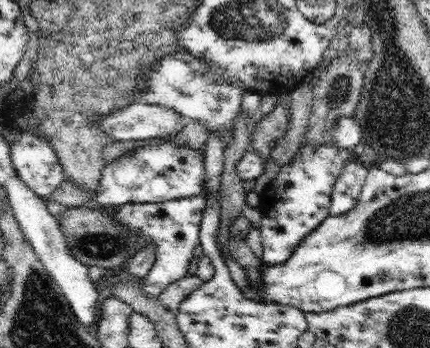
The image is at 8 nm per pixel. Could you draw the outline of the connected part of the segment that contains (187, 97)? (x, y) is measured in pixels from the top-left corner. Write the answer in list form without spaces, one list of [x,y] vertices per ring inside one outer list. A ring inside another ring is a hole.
[[[183,47],[173,55],[165,55],[163,59],[151,69],[148,87],[139,93],[137,101],[147,101],[149,104],[166,105],[177,113],[195,119],[208,127],[209,133],[222,134],[227,147],[232,140],[234,121],[241,109],[241,99],[246,91],[235,82],[227,80],[213,80],[209,78],[211,64],[191,56]]]

